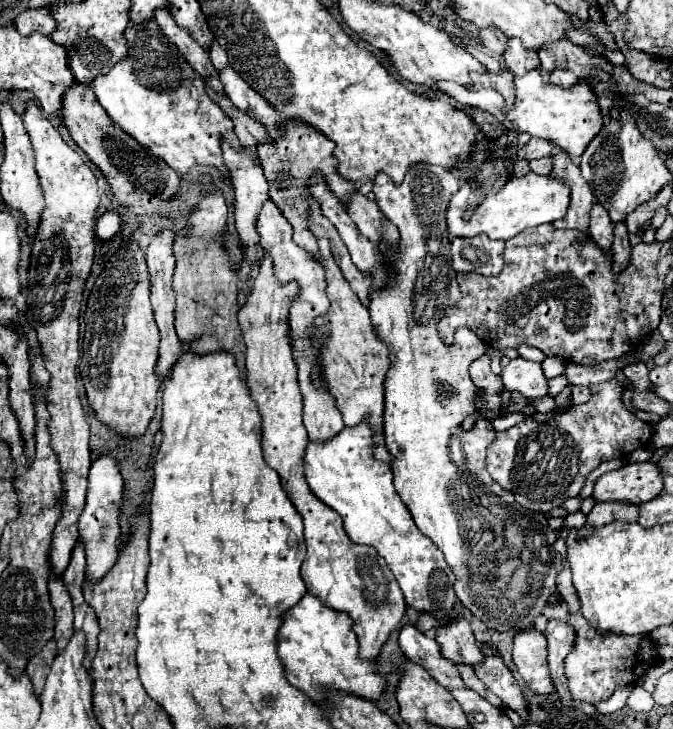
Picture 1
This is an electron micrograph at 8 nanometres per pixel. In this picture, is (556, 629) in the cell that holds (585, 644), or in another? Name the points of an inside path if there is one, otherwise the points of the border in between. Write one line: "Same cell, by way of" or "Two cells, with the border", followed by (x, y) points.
Two cells, with the border (549, 619), (563, 620), (563, 622), (566, 622), (575, 629), (576, 640), (573, 649), (564, 661), (569, 690), (574, 700)

